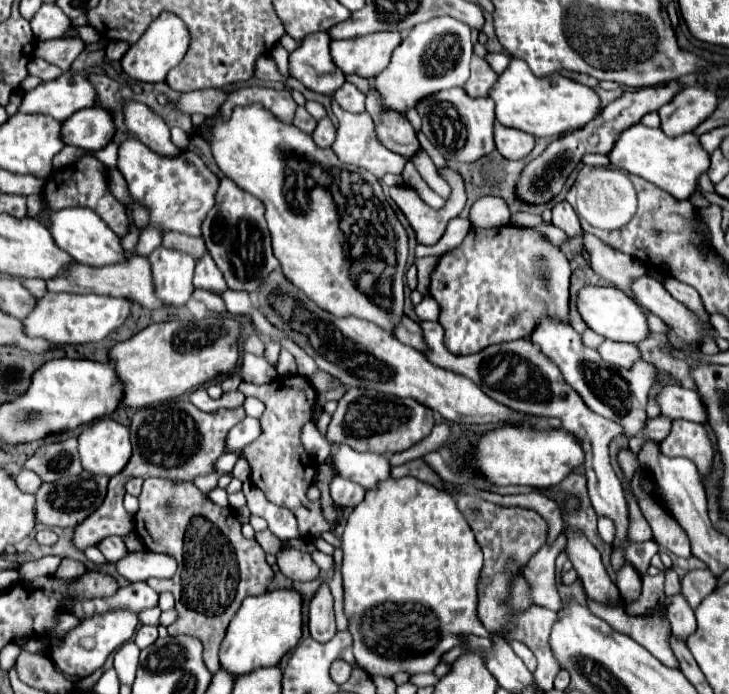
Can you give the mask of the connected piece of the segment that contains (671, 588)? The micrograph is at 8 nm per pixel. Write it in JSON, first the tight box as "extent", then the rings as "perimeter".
{"extent":[665,570,681,596],"perimeter":[[[669,570],[667,572],[667,578],[665,578],[665,594],[667,596],[675,596],[681,592],[681,584],[679,584],[679,576],[675,570]]]}

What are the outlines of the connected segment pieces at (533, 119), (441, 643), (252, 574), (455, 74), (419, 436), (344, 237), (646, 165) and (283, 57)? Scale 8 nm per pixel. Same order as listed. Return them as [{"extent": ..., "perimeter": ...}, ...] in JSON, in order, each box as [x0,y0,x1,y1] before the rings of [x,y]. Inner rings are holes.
[{"extent":[489,58,601,136],"perimeter":[[[513,58],[509,68],[499,76],[489,98],[495,102],[495,116],[501,124],[533,136],[555,136],[583,128],[601,112],[601,98],[589,86],[559,74],[535,76],[527,64],[517,58]]]},{"extent":[341,476,491,676],"perimeter":[[[403,476],[403,478],[387,478],[377,482],[375,488],[365,492],[365,498],[361,504],[357,504],[353,508],[353,512],[347,518],[345,524],[345,532],[341,536],[341,550],[343,550],[343,588],[345,588],[345,616],[349,618],[349,632],[353,636],[353,640],[357,640],[357,660],[359,664],[365,664],[365,670],[371,676],[383,674],[383,676],[393,676],[395,672],[409,672],[409,674],[417,674],[417,672],[433,672],[433,668],[439,664],[439,658],[449,652],[453,646],[461,646],[461,636],[465,634],[475,634],[475,636],[491,636],[491,632],[487,632],[483,628],[483,624],[477,620],[477,576],[481,572],[483,566],[483,552],[479,548],[479,544],[475,542],[475,536],[469,528],[469,524],[465,522],[463,514],[457,510],[457,504],[453,498],[449,498],[449,494],[441,492],[439,488],[435,488],[433,484],[425,484],[413,476]]]},{"extent":[135,478,273,674],"perimeter":[[[147,478],[143,482],[143,492],[139,496],[139,510],[135,514],[135,532],[141,536],[143,544],[153,550],[153,552],[169,552],[171,556],[177,558],[177,574],[169,580],[161,578],[151,578],[147,584],[155,592],[171,592],[175,596],[175,608],[179,610],[179,620],[167,626],[169,636],[195,636],[203,644],[203,662],[211,674],[219,670],[217,664],[217,652],[219,644],[225,636],[225,630],[239,610],[241,602],[247,596],[259,596],[267,592],[267,586],[273,580],[273,570],[265,560],[263,548],[255,540],[247,540],[241,534],[241,524],[237,522],[235,514],[231,508],[221,508],[213,504],[207,494],[203,494],[193,482],[185,484],[171,484],[169,480],[161,478]],[[165,504],[171,504],[171,510],[165,508]]]},{"extent":[373,16,471,114],"perimeter":[[[437,16],[417,24],[409,36],[395,48],[389,66],[375,78],[373,86],[381,92],[385,108],[393,108],[401,114],[415,106],[421,96],[429,92],[463,86],[469,78],[471,60],[471,28],[451,16]]]},{"extent":[327,388,435,454],"perimeter":[[[349,388],[339,400],[331,426],[327,428],[327,440],[331,440],[331,444],[345,442],[361,452],[395,454],[427,438],[433,426],[435,426],[433,410],[419,404],[413,398],[397,398],[367,388]]]},{"extent":[207,106,409,332],"perimeter":[[[259,106],[235,108],[229,122],[215,116],[207,140],[225,176],[265,204],[273,254],[281,262],[285,276],[327,312],[365,318],[391,332],[393,324],[403,316],[403,276],[409,238],[389,206],[379,180],[365,168],[341,162],[331,148],[321,150],[309,134],[291,124],[281,124]]]},{"extent":[609,124,711,200],"perimeter":[[[635,124],[619,136],[617,144],[609,152],[609,160],[615,168],[637,174],[657,184],[661,190],[669,192],[677,200],[687,200],[697,190],[697,182],[701,174],[707,174],[711,168],[711,158],[701,146],[697,134],[687,132],[679,138],[671,138],[671,136],[665,136],[663,130],[647,128],[643,124]]]},{"extent":[271,44,289,76],"perimeter":[[[275,44],[275,48],[271,50],[271,54],[275,56],[277,64],[281,66],[281,74],[289,76],[289,72],[287,72],[287,56],[289,56],[289,52],[287,52],[287,50],[285,50],[281,44]]]}]

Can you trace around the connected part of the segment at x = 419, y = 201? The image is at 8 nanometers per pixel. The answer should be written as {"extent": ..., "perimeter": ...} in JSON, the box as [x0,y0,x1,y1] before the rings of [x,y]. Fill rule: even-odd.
{"extent":[389,166,467,244],"perimeter":[[[445,166],[445,168],[439,168],[437,174],[451,186],[451,194],[449,194],[449,198],[447,198],[445,206],[439,208],[439,210],[427,206],[427,204],[423,202],[423,198],[419,196],[419,192],[417,192],[413,186],[409,186],[409,184],[397,184],[397,186],[391,186],[391,188],[389,188],[389,196],[391,196],[391,198],[397,202],[397,206],[403,210],[403,214],[407,216],[409,224],[413,226],[413,230],[415,230],[415,234],[417,234],[417,242],[421,242],[421,244],[435,244],[435,242],[443,236],[447,222],[449,222],[451,218],[459,216],[461,210],[465,208],[465,202],[467,202],[465,180],[463,180],[463,176],[461,176],[457,170]]]}

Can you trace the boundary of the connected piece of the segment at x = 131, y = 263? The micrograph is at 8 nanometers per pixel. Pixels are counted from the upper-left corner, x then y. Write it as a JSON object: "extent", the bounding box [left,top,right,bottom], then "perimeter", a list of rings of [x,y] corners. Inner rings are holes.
{"extent":[47,256,161,308],"perimeter":[[[131,256],[125,264],[113,264],[103,268],[85,266],[79,262],[71,262],[69,268],[63,268],[57,276],[47,280],[47,288],[51,292],[73,292],[73,294],[107,294],[107,296],[131,296],[131,300],[139,302],[145,308],[161,308],[161,302],[155,298],[153,282],[151,282],[151,266],[145,256]]]}

